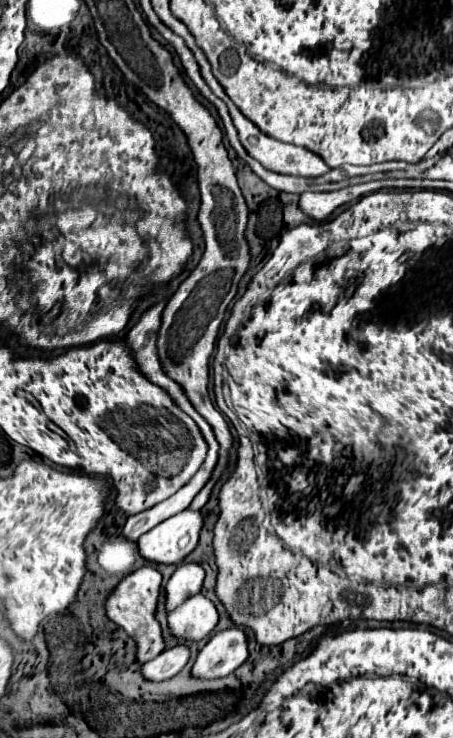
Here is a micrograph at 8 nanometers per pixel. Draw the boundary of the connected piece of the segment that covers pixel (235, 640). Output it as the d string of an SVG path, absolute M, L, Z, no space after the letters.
M230 627L216 633L198 653L192 667L194 677L216 679L234 673L250 657L248 635L240 627Z

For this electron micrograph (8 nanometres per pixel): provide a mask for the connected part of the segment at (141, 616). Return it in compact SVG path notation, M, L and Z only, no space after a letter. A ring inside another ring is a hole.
M146 565L140 567L136 571L132 571L130 575L126 575L118 587L112 591L112 595L108 597L106 603L106 613L108 617L120 625L138 645L138 653L136 659L146 663L150 659L154 659L158 653L164 651L164 635L162 635L162 627L156 619L156 609L158 609L158 597L160 597L160 585L162 585L162 575L156 567Z

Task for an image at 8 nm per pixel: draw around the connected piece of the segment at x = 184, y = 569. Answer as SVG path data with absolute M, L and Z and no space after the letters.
M182 563L172 573L168 585L166 585L166 609L172 611L180 603L184 603L188 597L200 593L204 583L204 569L200 563Z

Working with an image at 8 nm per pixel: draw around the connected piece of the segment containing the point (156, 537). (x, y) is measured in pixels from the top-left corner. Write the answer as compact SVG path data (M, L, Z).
M186 509L144 533L138 539L140 555L154 563L180 563L198 545L202 527L204 515Z

